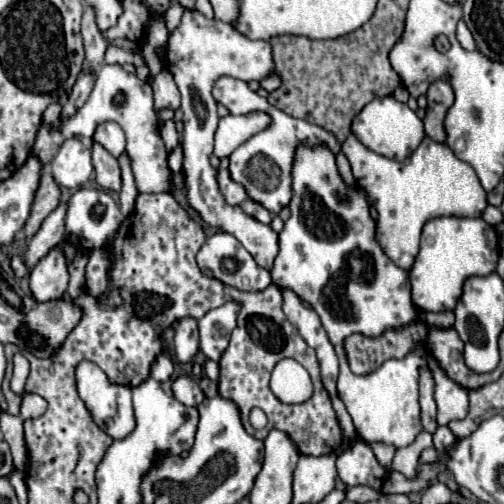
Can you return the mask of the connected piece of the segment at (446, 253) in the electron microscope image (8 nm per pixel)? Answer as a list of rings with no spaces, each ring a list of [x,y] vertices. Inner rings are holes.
[[[438,216],[424,224],[420,254],[410,270],[412,302],[420,310],[442,312],[452,310],[460,298],[462,284],[468,276],[484,276],[496,270],[498,262],[498,236],[496,228],[482,218]]]

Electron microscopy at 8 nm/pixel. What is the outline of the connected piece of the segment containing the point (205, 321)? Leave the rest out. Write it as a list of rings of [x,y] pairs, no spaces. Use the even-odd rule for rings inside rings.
[[[228,302],[220,308],[206,312],[198,320],[200,330],[200,350],[210,360],[220,360],[222,352],[228,348],[230,334],[236,328],[236,312],[240,306],[236,302]]]

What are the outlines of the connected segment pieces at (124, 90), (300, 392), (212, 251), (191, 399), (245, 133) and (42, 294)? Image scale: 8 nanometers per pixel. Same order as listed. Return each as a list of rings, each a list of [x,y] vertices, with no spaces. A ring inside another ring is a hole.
[[[104,64],[96,72],[92,94],[86,100],[86,104],[80,108],[80,112],[76,112],[72,120],[66,120],[60,130],[56,126],[42,126],[36,134],[32,152],[36,152],[36,156],[40,156],[44,164],[48,164],[66,138],[72,138],[72,136],[92,138],[96,126],[106,120],[118,122],[126,134],[126,154],[132,156],[130,164],[132,164],[138,192],[172,192],[174,176],[168,168],[168,152],[158,132],[158,116],[154,110],[152,88],[148,82],[136,78],[136,74],[128,74],[120,64],[112,64],[112,66]]]
[[[284,358],[274,366],[270,388],[284,404],[300,404],[312,396],[310,376],[294,358]]]
[[[216,232],[214,236],[210,236],[204,242],[204,246],[198,250],[196,264],[198,264],[198,268],[200,268],[200,272],[204,276],[216,278],[222,284],[232,286],[232,288],[242,290],[242,292],[258,292],[258,290],[264,290],[264,288],[268,288],[272,284],[270,272],[260,268],[256,264],[256,260],[252,258],[252,254],[228,232]]]
[[[180,376],[172,382],[172,392],[178,402],[184,406],[198,406],[204,400],[204,392],[190,376]]]
[[[250,112],[246,116],[224,116],[214,136],[214,156],[228,158],[240,144],[268,128],[270,116],[266,112]]]
[[[54,246],[30,272],[30,290],[36,300],[58,300],[68,286],[68,264],[60,246]]]

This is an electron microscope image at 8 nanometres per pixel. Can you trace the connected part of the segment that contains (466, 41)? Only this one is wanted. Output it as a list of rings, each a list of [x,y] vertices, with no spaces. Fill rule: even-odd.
[[[464,20],[458,22],[458,30],[456,30],[456,36],[458,36],[458,42],[466,48],[466,50],[476,50],[476,42],[474,36],[468,32]]]

